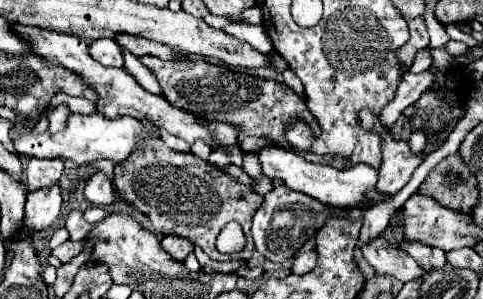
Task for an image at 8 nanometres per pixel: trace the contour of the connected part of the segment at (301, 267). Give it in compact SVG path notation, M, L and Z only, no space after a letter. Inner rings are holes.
M306 251L306 253L300 253L296 255L294 259L294 265L292 265L292 273L296 275L302 275L302 273L308 273L316 267L316 251Z

